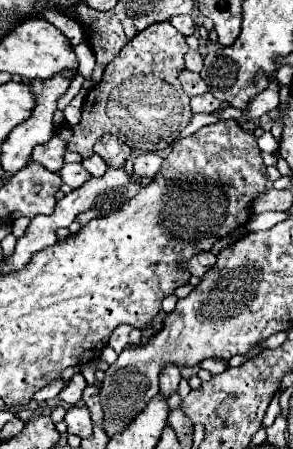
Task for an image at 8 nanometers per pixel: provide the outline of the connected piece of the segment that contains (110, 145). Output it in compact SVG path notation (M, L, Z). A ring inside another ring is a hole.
M107 134L95 142L95 154L101 156L109 168L123 168L127 158L131 156L131 148L117 136Z

